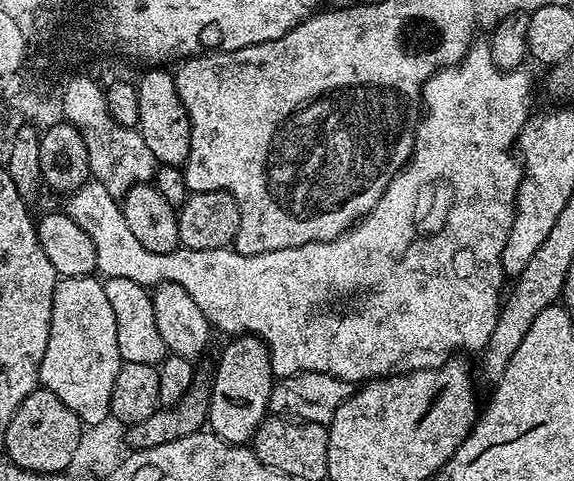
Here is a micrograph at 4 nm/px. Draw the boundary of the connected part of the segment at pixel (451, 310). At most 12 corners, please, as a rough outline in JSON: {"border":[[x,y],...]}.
{"border":[[475,44],[333,242],[147,252],[90,180],[96,273],[187,288],[278,379],[484,351],[533,82]]}

